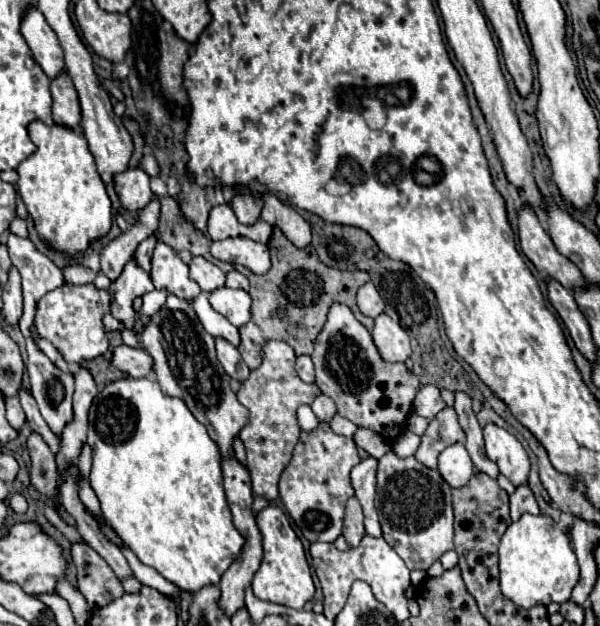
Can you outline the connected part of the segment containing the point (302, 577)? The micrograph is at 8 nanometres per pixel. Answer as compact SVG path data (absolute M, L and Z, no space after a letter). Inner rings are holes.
M270 504L262 512L258 512L256 522L264 538L264 558L262 558L258 572L254 574L252 590L260 600L270 600L270 602L300 610L314 596L314 582L312 582L312 574L306 562L302 542L294 534L282 508L278 508L276 504Z

